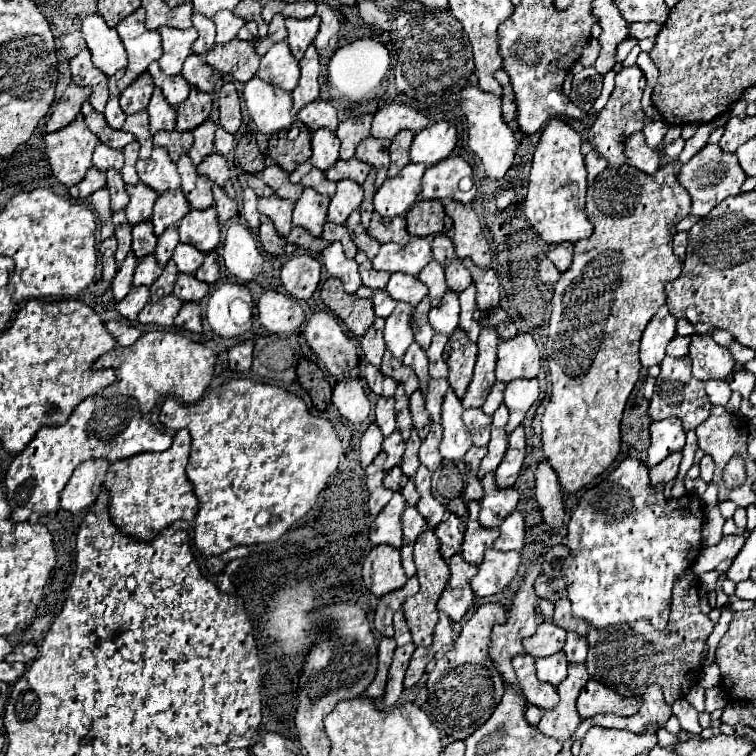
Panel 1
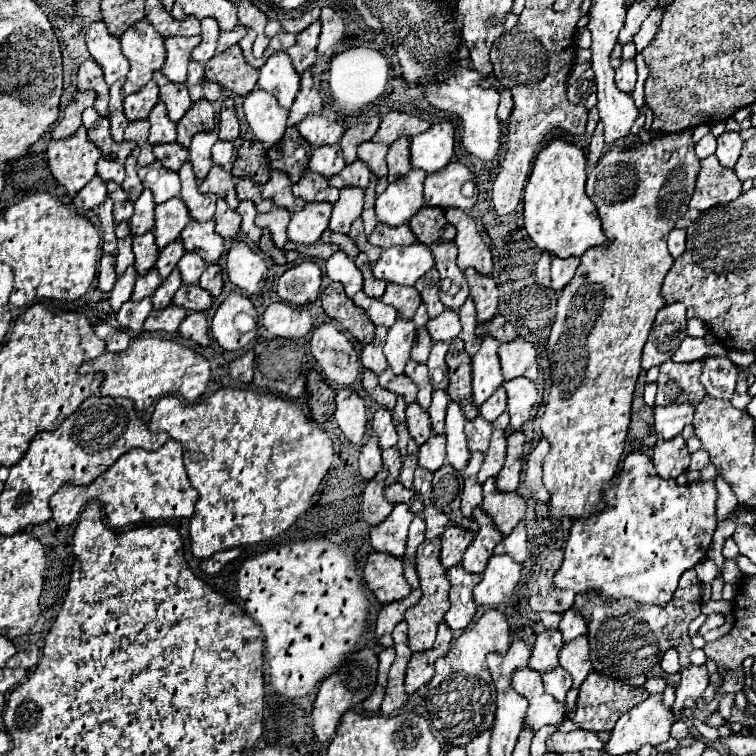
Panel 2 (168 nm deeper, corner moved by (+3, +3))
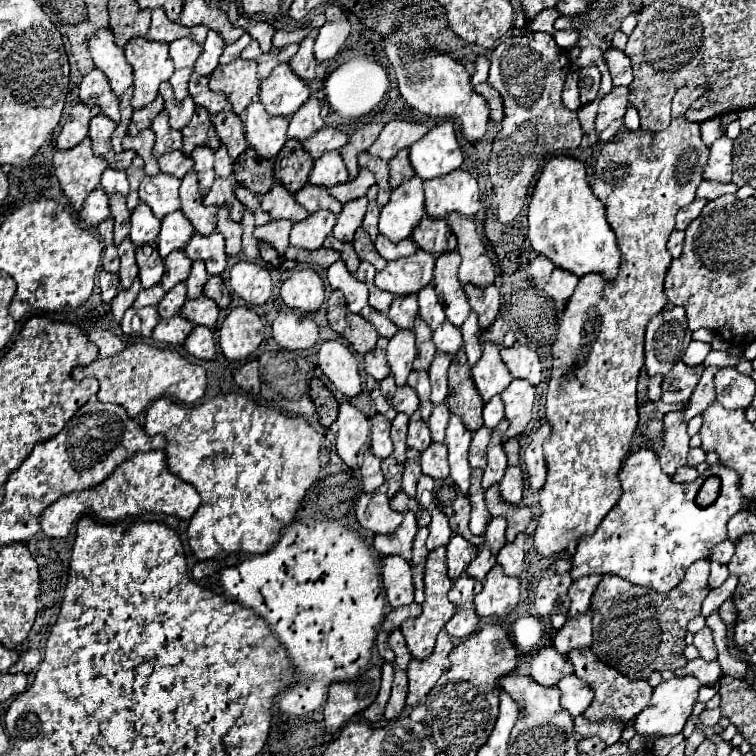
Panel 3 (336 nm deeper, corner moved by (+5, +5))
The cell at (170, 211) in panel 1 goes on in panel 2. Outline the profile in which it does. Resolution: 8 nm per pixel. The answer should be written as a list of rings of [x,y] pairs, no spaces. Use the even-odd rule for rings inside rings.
[[[180,198],[168,200],[166,204],[156,206],[156,244],[158,248],[164,248],[180,238],[180,232],[188,226],[190,214],[186,212],[186,206]]]

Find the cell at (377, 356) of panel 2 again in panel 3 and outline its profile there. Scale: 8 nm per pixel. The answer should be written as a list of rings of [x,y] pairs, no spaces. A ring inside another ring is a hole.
[[[378,338],[376,348],[372,352],[364,354],[364,372],[374,376],[376,380],[382,380],[390,374],[390,368],[388,368],[388,362],[386,362],[386,346],[388,346],[388,340]]]

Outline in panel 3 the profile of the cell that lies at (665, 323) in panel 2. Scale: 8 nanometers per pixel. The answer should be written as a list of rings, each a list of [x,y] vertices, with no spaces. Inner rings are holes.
[[[676,306],[672,310],[662,310],[660,314],[656,314],[646,326],[646,372],[650,376],[666,374],[674,366],[674,362],[682,358],[690,340],[692,340],[692,330],[688,330],[682,306]]]

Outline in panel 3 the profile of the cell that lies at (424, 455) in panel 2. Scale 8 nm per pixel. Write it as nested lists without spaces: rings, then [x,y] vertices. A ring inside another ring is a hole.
[[[432,442],[428,450],[422,452],[420,458],[422,472],[432,478],[446,478],[448,476],[448,462],[446,462],[446,446],[440,442]]]

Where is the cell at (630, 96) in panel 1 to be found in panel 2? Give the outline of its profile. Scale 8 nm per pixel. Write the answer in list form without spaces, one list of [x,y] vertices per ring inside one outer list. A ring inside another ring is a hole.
[[[622,60],[622,64],[616,68],[616,86],[618,90],[630,94],[636,84],[636,64],[634,60]]]

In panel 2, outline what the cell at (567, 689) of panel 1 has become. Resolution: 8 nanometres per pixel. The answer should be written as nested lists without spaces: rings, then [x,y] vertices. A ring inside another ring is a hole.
[[[578,636],[560,648],[560,666],[572,676],[572,690],[568,692],[566,708],[574,708],[578,688],[592,670],[588,656],[588,636]]]

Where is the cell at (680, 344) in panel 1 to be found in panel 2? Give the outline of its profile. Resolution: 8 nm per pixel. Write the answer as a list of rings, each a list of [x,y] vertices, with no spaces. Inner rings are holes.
[[[686,338],[682,340],[678,352],[674,354],[674,362],[694,362],[694,360],[704,360],[710,356],[726,356],[728,350],[724,348],[722,342],[708,344],[704,338]]]

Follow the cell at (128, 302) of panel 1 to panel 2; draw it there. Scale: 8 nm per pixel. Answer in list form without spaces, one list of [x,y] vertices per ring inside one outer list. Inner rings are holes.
[[[152,298],[142,300],[142,304],[134,304],[132,300],[128,300],[126,304],[122,304],[122,308],[116,314],[116,318],[118,318],[118,322],[120,322],[120,326],[124,330],[142,332],[144,320],[148,318],[150,312],[152,312]]]

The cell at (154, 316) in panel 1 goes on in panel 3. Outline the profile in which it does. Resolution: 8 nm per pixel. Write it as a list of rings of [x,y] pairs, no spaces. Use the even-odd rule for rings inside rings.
[[[180,314],[172,316],[172,318],[162,318],[154,332],[152,332],[152,338],[156,342],[168,342],[168,344],[182,344],[184,338],[190,334],[192,330],[192,322],[188,322],[186,318],[182,318]]]

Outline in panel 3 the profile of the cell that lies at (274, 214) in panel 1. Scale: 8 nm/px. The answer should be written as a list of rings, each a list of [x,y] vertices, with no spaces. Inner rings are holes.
[[[270,220],[264,226],[256,226],[254,236],[258,240],[272,244],[278,250],[278,254],[284,254],[284,250],[288,248],[290,228],[292,228],[292,222],[288,222],[288,220]]]

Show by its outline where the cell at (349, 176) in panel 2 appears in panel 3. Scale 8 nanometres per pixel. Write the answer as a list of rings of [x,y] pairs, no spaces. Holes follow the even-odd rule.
[[[360,168],[356,178],[350,178],[350,180],[344,182],[342,186],[330,186],[328,190],[330,190],[330,194],[332,194],[336,200],[340,200],[340,202],[344,204],[344,202],[348,202],[348,200],[366,196],[366,192],[368,192],[368,188],[370,188],[372,184],[374,184],[374,176],[372,176],[368,170]]]

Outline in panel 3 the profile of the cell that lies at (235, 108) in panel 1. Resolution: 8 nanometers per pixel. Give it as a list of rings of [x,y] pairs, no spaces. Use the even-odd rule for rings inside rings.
[[[222,110],[214,114],[212,124],[220,142],[226,144],[230,158],[238,158],[248,148],[248,142],[244,136],[244,124],[238,114],[234,114],[232,110]]]

